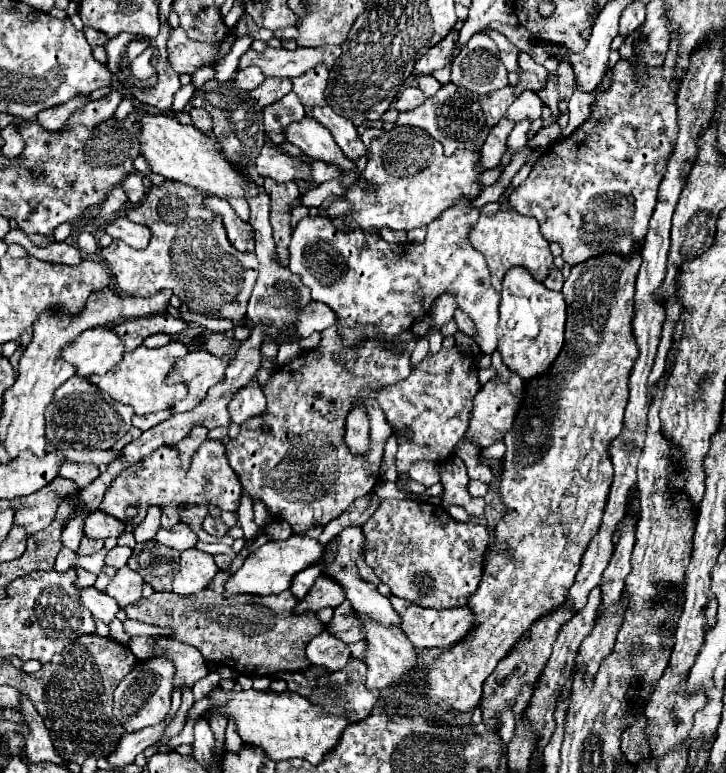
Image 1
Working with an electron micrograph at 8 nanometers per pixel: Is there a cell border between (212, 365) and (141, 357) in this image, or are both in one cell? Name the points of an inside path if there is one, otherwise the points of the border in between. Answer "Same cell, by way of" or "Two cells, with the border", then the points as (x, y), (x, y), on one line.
Two cells, with the border (170, 409), (172, 404), (177, 404), (186, 397), (187, 388), (182, 383), (169, 385), (166, 378), (172, 371), (176, 360), (187, 356), (189, 352)

